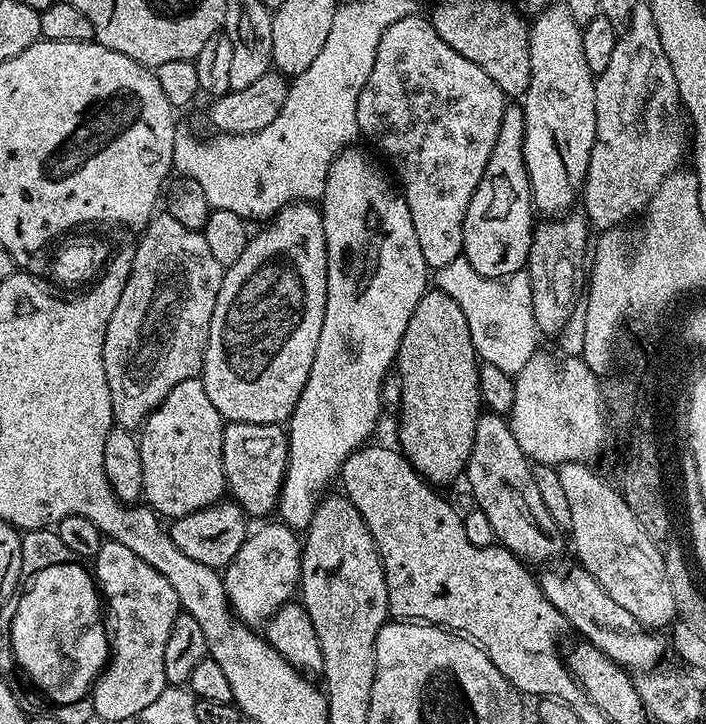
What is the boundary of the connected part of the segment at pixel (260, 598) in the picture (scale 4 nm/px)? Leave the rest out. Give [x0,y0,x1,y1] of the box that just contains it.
[222,522,302,626]

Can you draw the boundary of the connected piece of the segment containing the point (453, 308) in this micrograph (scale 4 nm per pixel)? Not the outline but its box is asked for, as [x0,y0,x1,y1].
[394,290,482,486]

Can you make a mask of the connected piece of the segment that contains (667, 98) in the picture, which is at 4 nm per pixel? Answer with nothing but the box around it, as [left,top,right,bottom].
[582,3,686,230]

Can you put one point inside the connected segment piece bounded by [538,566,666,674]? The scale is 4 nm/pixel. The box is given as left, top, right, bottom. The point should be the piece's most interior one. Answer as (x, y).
(587, 608)

